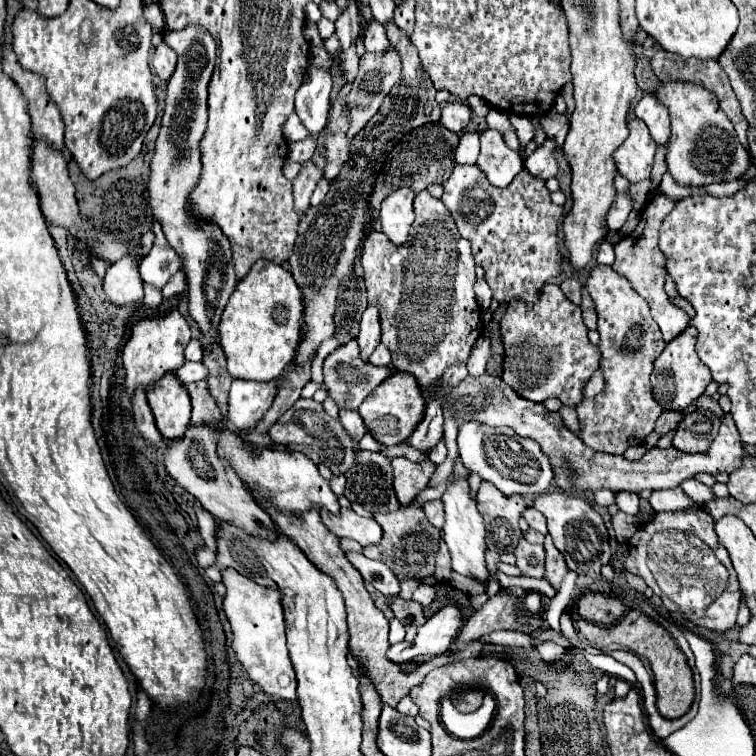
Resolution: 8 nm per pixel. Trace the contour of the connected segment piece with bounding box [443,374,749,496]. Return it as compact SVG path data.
M483 374L479 378L467 376L463 384L459 384L455 390L449 392L445 404L443 404L443 416L445 416L445 440L447 440L447 468L451 468L451 458L457 458L457 430L465 422L481 422L487 426L509 426L519 436L533 438L543 454L549 458L555 484L559 490L571 494L571 496L583 496L587 490L597 492L601 488L609 488L613 492L635 492L641 490L665 490L665 488L677 488L681 482L693 478L699 472L707 474L731 474L743 466L743 458L749 456L745 450L745 444L741 442L739 430L733 422L731 414L723 414L721 428L717 432L717 438L711 442L709 452L701 454L687 454L673 446L669 448L651 448L645 452L641 460L625 460L623 456L613 454L601 454L591 450L589 446L583 446L583 442L573 434L561 420L557 412L549 412L541 402L529 402L523 396L519 396L509 384L505 384L499 376Z

